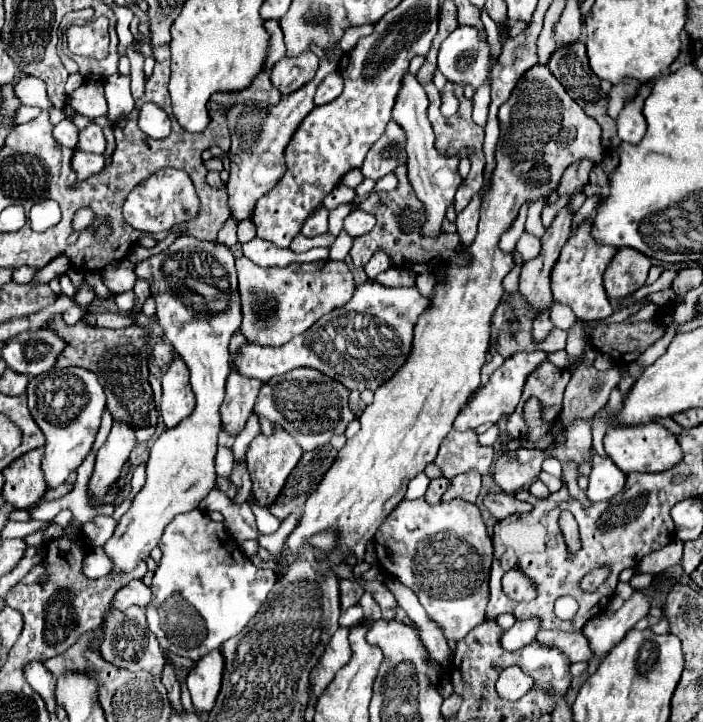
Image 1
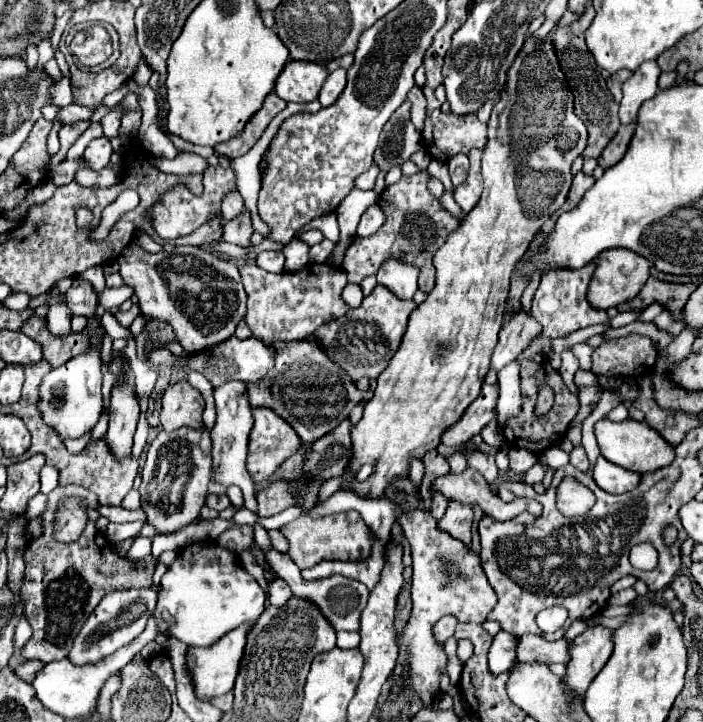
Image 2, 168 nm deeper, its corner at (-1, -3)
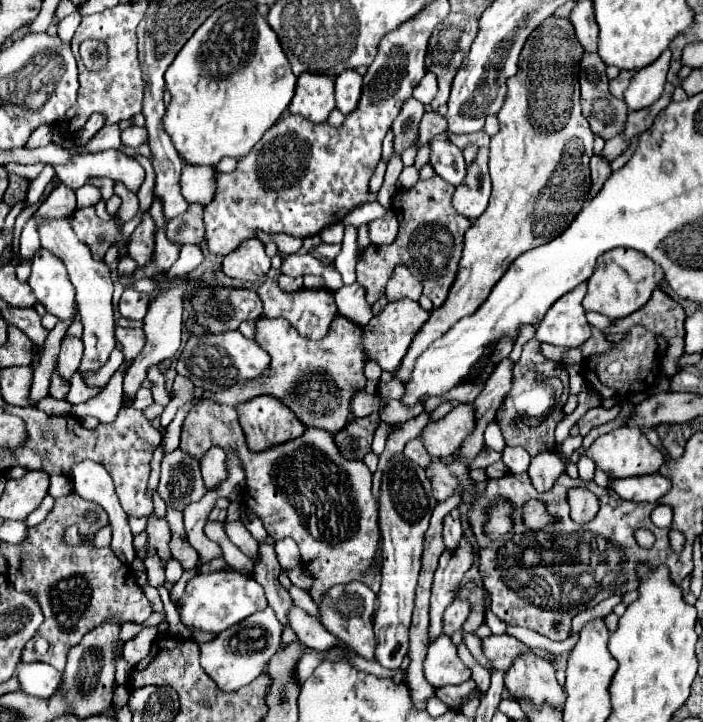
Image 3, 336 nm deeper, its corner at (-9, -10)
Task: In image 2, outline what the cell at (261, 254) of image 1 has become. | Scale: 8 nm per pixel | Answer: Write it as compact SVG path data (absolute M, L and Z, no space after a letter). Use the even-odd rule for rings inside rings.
M276 250L260 252L256 258L256 264L266 272L282 272L284 270L284 254Z

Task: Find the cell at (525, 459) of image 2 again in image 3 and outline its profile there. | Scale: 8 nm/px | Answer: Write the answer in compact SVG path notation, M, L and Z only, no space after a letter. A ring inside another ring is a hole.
M506 445L502 449L502 463L512 471L512 473L522 473L530 465L530 455L522 447L510 447Z

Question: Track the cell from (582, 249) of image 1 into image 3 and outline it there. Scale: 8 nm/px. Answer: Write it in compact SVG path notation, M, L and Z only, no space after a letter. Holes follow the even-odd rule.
M586 283L558 299L546 313L544 321L536 327L536 339L540 343L560 347L580 347L590 337L590 325L584 317L582 299L586 295Z

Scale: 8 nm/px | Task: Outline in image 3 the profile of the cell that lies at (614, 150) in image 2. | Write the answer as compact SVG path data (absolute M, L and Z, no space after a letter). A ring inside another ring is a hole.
M666 83L662 97L654 105L650 105L646 109L638 109L638 111L628 113L628 121L626 121L626 129L624 129L626 139L632 139L634 135L648 131L652 127L654 117L672 101L672 93L674 93L674 85L672 83Z

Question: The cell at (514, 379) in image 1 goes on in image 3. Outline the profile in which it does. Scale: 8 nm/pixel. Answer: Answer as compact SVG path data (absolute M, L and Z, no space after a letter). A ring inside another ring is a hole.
M462 403L440 421L432 421L422 431L422 443L432 459L442 459L460 449L462 441L474 431L474 407Z

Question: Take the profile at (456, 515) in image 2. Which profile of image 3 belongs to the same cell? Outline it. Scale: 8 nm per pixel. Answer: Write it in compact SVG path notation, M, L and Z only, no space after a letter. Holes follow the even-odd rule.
M466 539L460 541L460 547L454 553L444 551L440 555L440 563L432 583L432 597L430 597L430 631L428 631L430 641L428 643L432 643L442 633L442 613L454 601L462 575L472 565L472 555L474 555L474 547L468 545Z

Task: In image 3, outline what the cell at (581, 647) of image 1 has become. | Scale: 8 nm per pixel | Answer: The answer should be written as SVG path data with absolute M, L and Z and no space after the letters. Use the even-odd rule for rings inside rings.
M490 635L486 639L482 639L482 651L486 651L486 657L490 659L490 667L494 671L504 671L512 665L512 661L516 659L516 655L522 655L524 651L532 651L544 659L552 659L554 655L542 649L530 649L524 643L520 643L518 639L510 637L510 635Z

